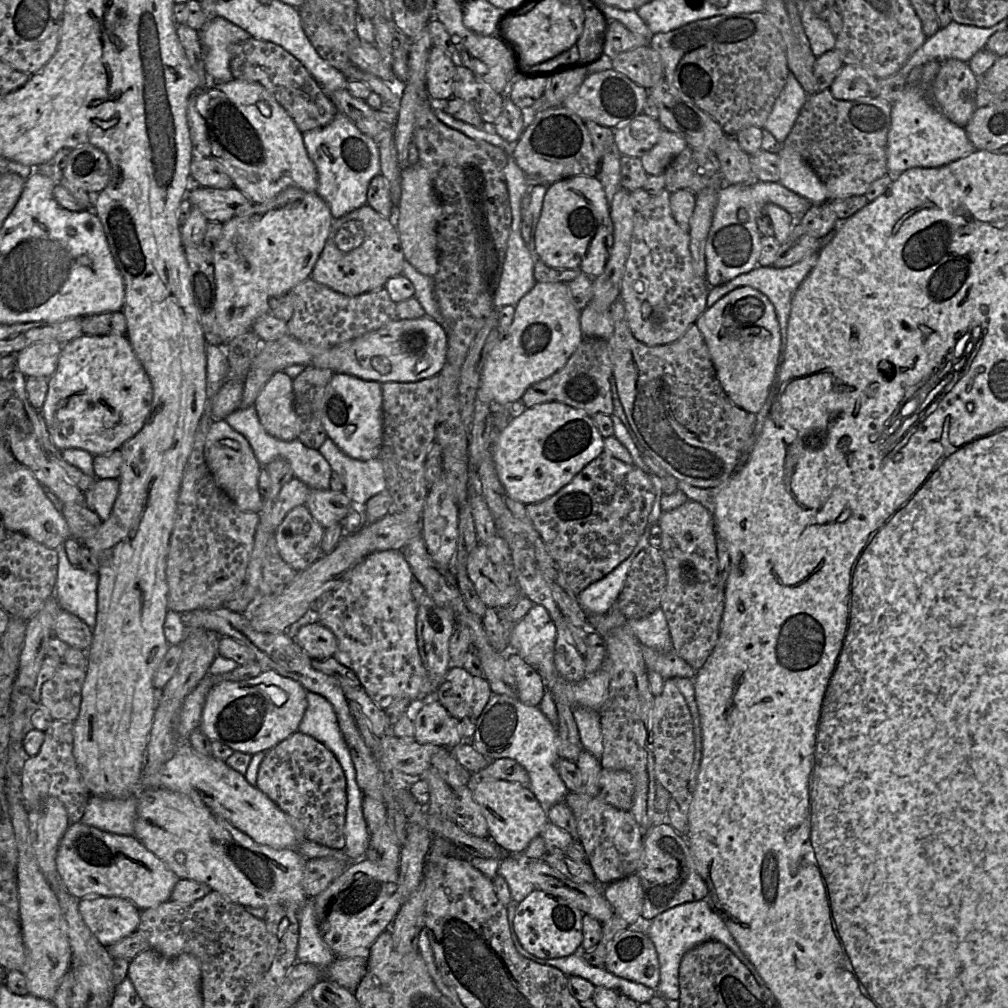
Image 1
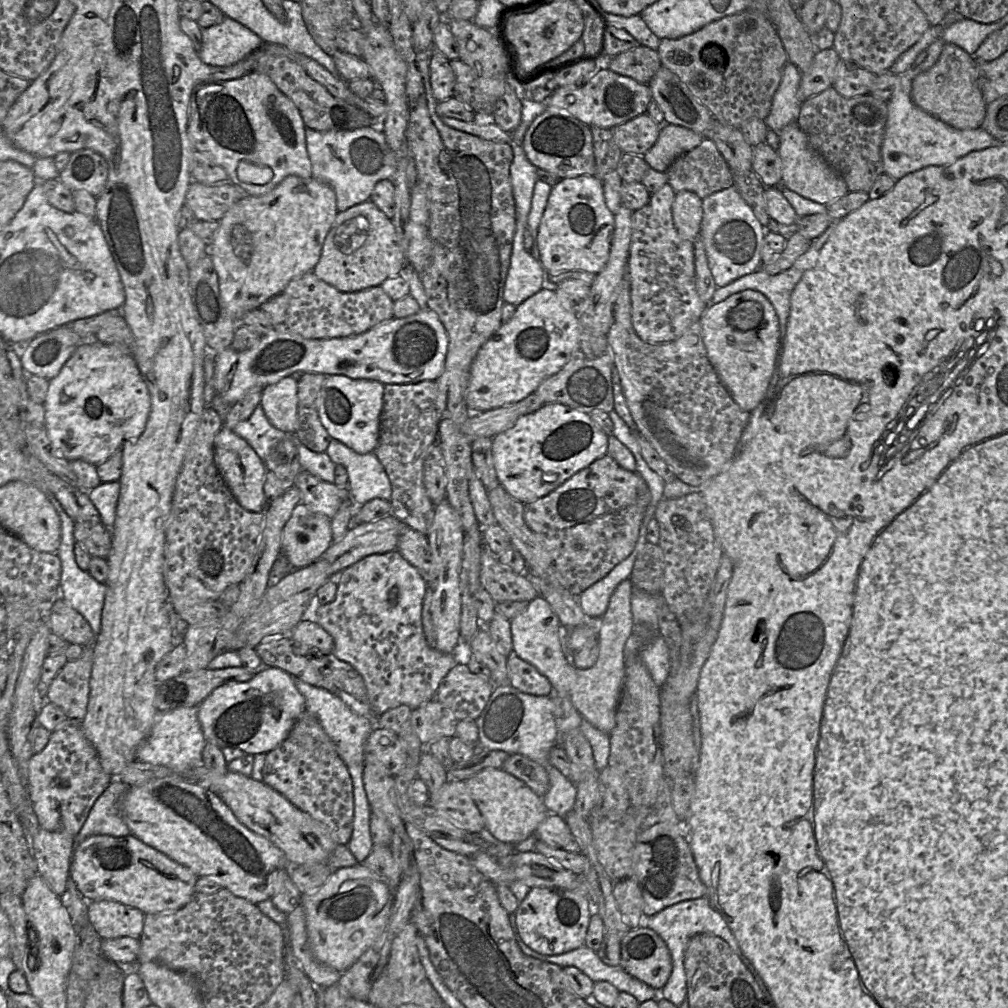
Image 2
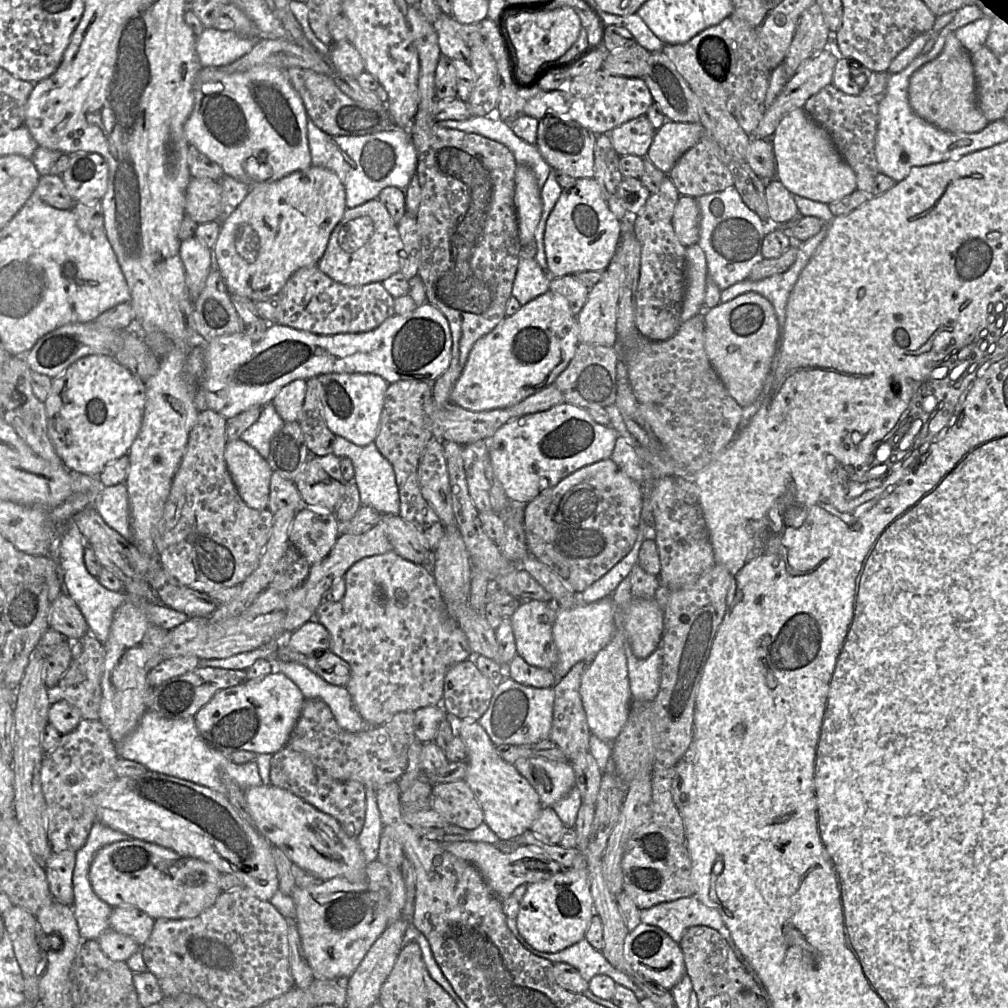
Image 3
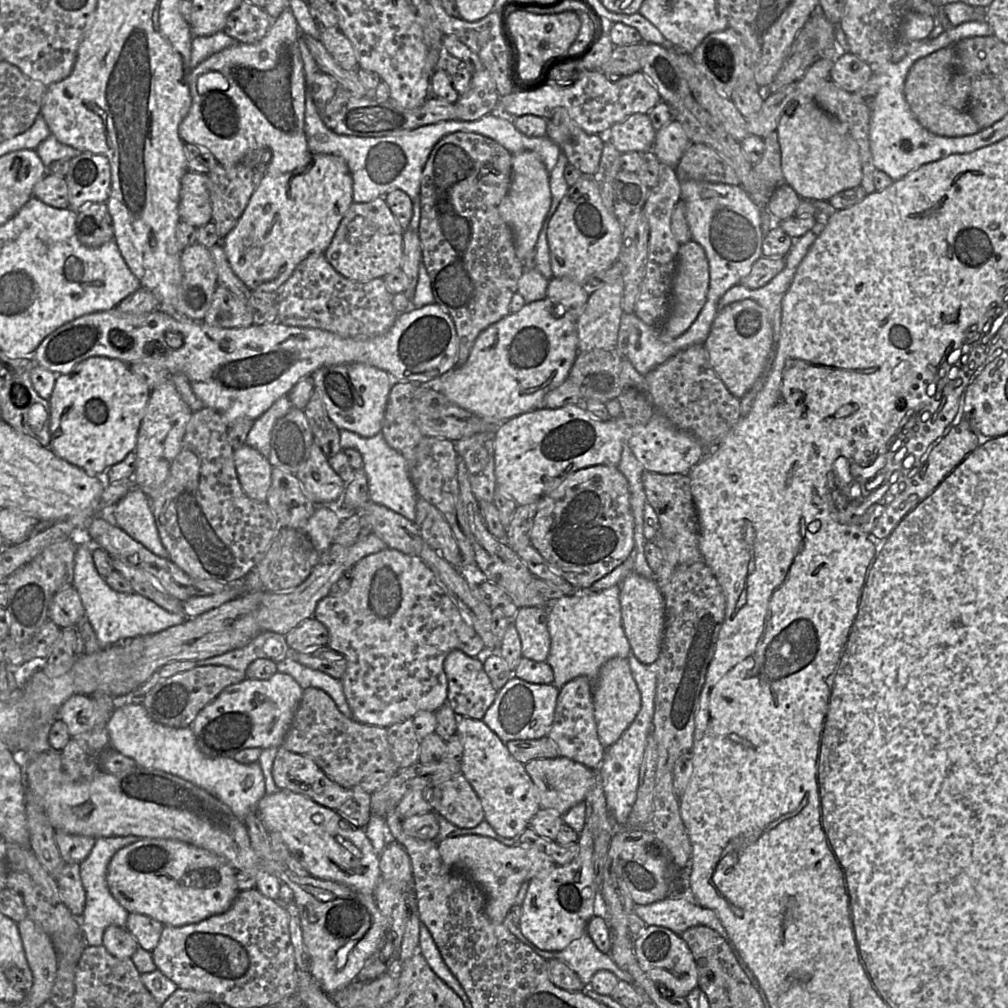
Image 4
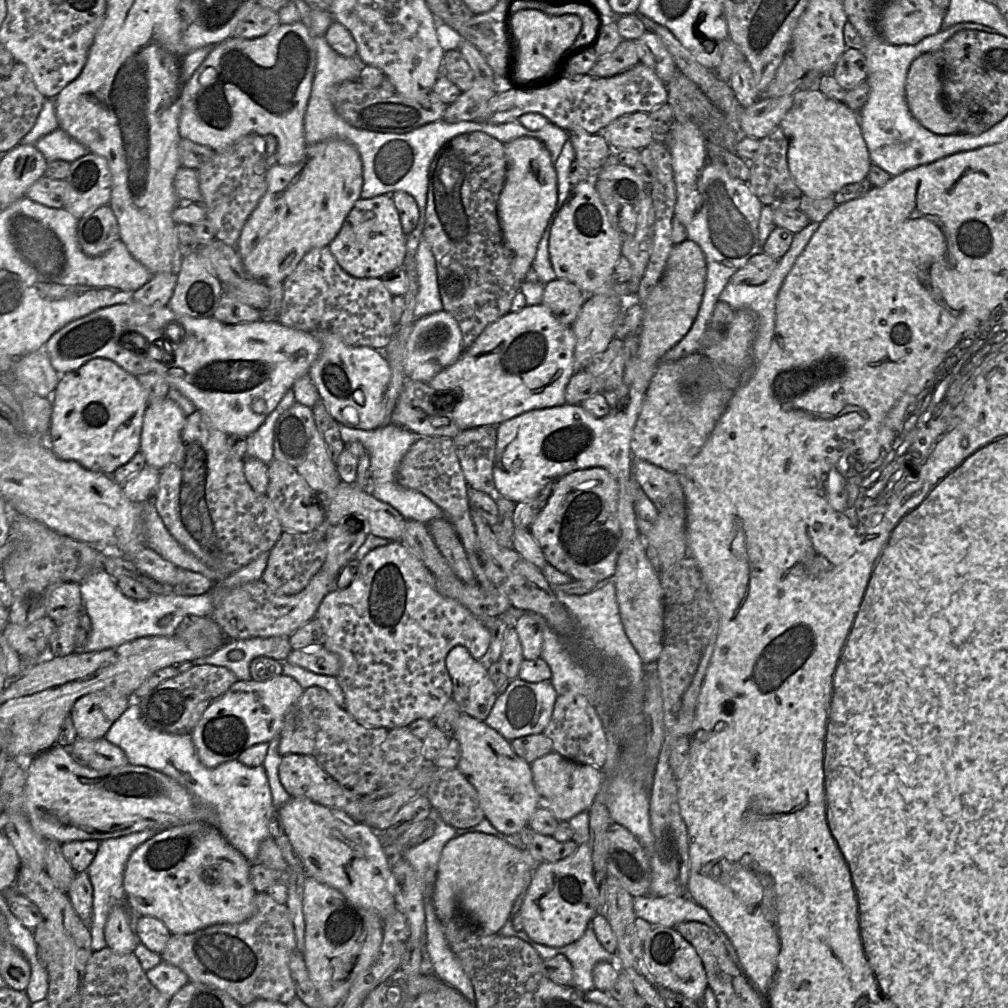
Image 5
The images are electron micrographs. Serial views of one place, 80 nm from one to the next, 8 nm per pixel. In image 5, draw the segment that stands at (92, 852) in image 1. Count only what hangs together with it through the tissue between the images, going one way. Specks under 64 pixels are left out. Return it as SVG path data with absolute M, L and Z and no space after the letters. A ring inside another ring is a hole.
M193 822L157 831L129 856L124 868L125 904L131 914L159 919L172 935L190 934L215 924L238 924L253 914L257 893L250 882L249 862L223 836L218 827Z

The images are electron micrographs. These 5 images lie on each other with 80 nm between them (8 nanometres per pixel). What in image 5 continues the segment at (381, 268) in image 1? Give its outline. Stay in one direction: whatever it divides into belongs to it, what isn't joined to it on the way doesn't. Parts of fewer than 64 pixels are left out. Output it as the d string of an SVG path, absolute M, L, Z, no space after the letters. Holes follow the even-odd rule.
M383 194L370 199L358 199L328 247L340 267L356 278L382 278L403 267L406 235L392 196Z

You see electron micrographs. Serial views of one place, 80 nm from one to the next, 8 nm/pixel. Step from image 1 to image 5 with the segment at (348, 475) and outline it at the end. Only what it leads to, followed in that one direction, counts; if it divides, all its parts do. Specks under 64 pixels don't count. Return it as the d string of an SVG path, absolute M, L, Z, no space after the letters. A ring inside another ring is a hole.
M390 423L373 430L362 430L338 424L342 440L346 443L359 441L365 448L370 459L369 491L378 500L395 508L406 520L415 520L424 524L439 518L444 518L442 510L428 497L418 491L404 488L396 481L396 472L399 464L410 447L421 437L417 433Z

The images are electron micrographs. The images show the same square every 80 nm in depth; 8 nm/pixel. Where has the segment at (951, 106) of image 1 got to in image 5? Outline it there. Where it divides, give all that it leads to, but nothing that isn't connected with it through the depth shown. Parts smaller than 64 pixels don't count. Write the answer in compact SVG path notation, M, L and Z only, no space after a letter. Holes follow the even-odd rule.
M939 52L924 53L912 62L906 79L905 96L913 117L930 132L939 135L960 132L957 122L943 100L942 66L939 61Z

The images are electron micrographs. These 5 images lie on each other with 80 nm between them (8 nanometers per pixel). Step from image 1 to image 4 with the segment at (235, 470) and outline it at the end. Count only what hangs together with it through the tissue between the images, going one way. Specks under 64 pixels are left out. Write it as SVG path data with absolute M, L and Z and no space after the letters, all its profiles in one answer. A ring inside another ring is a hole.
M247 444L234 450L233 457L245 494L253 500L267 502L272 482L272 465L269 460Z

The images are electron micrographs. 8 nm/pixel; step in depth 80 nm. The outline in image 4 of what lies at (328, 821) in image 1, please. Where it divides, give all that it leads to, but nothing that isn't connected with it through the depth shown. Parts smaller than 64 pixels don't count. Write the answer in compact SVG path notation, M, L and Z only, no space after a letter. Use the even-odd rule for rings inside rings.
M279 747L272 767L276 786L283 791L303 795L315 803L331 809L353 826L365 828L371 816L371 796L361 788L344 788L332 781L310 758Z

